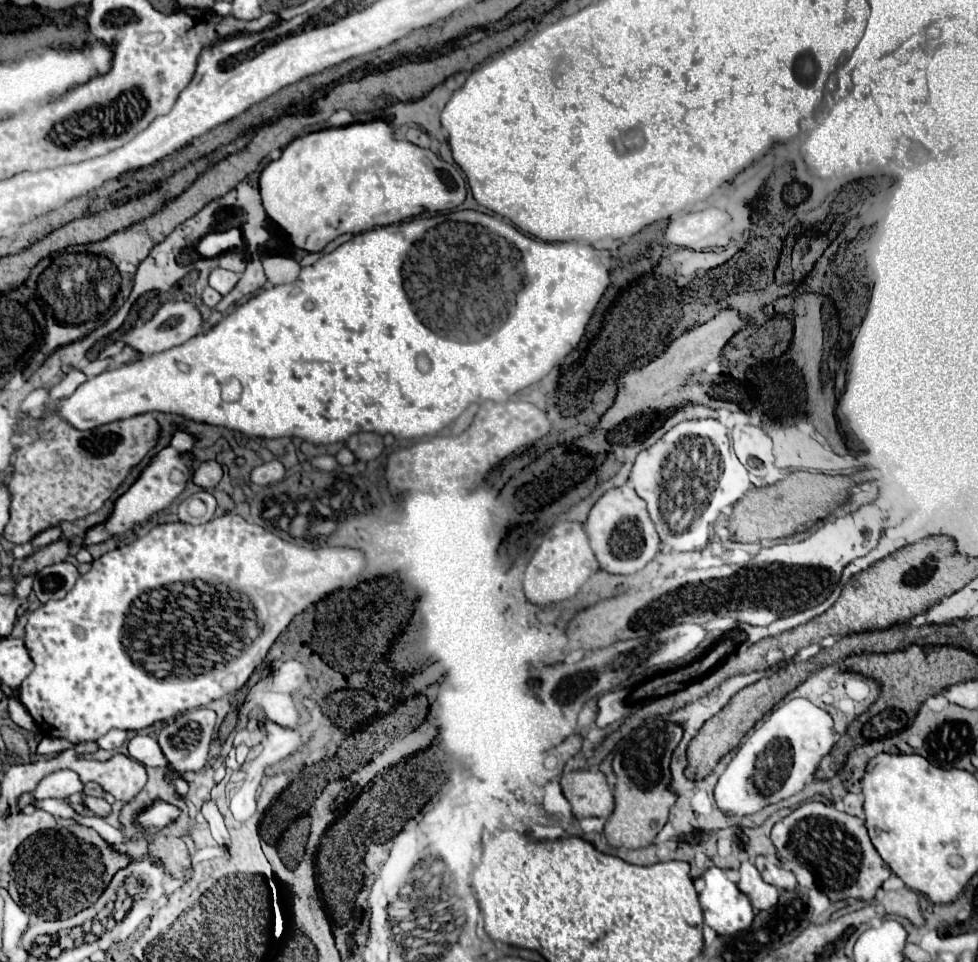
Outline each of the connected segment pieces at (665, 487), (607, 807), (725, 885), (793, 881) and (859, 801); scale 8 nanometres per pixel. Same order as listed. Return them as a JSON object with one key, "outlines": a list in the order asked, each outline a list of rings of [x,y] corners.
{"outlines":[[[[693,418],[671,428],[653,446],[637,454],[631,470],[631,482],[637,494],[647,502],[647,510],[657,524],[663,544],[673,550],[703,550],[713,538],[713,524],[723,506],[733,504],[751,488],[749,472],[735,456],[731,432],[717,418]]],[[[575,770],[561,776],[561,788],[565,798],[571,804],[571,812],[577,820],[595,816],[595,818],[607,818],[613,812],[613,794],[605,782],[605,776],[599,770]]],[[[709,868],[703,874],[705,888],[699,894],[699,902],[705,914],[705,924],[717,934],[737,934],[751,926],[753,906],[745,894],[731,882],[721,868]]],[[[757,856],[755,866],[757,866],[757,870],[761,872],[763,880],[769,882],[769,884],[773,884],[773,886],[777,886],[779,890],[793,890],[793,888],[797,886],[797,878],[795,878],[793,872],[783,870],[783,868],[777,866],[777,864],[767,862],[765,856]]],[[[845,794],[845,798],[843,798],[843,810],[847,814],[863,818],[863,796],[861,794]]]]}

